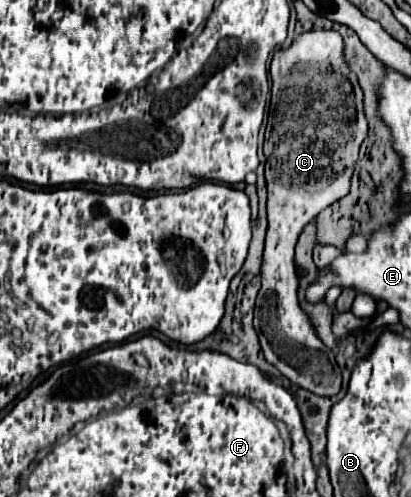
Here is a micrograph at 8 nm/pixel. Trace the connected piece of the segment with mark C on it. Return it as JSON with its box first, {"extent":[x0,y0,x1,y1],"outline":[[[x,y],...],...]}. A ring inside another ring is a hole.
{"extent":[255,31,367,397],"outline":[[[305,31],[295,37],[291,47],[277,49],[269,67],[271,73],[271,103],[269,123],[265,129],[263,155],[267,157],[265,181],[267,181],[267,237],[261,261],[261,289],[255,301],[255,331],[261,341],[265,361],[275,365],[293,385],[311,391],[319,397],[333,397],[341,389],[341,369],[331,349],[327,349],[315,335],[309,317],[303,313],[297,301],[297,273],[293,263],[293,249],[303,227],[313,221],[323,209],[343,199],[351,189],[351,175],[357,163],[359,147],[367,137],[367,119],[363,111],[363,89],[357,83],[355,73],[349,69],[343,53],[343,37],[337,31]],[[281,181],[291,189],[297,189],[297,197],[277,197],[275,183]]]}

